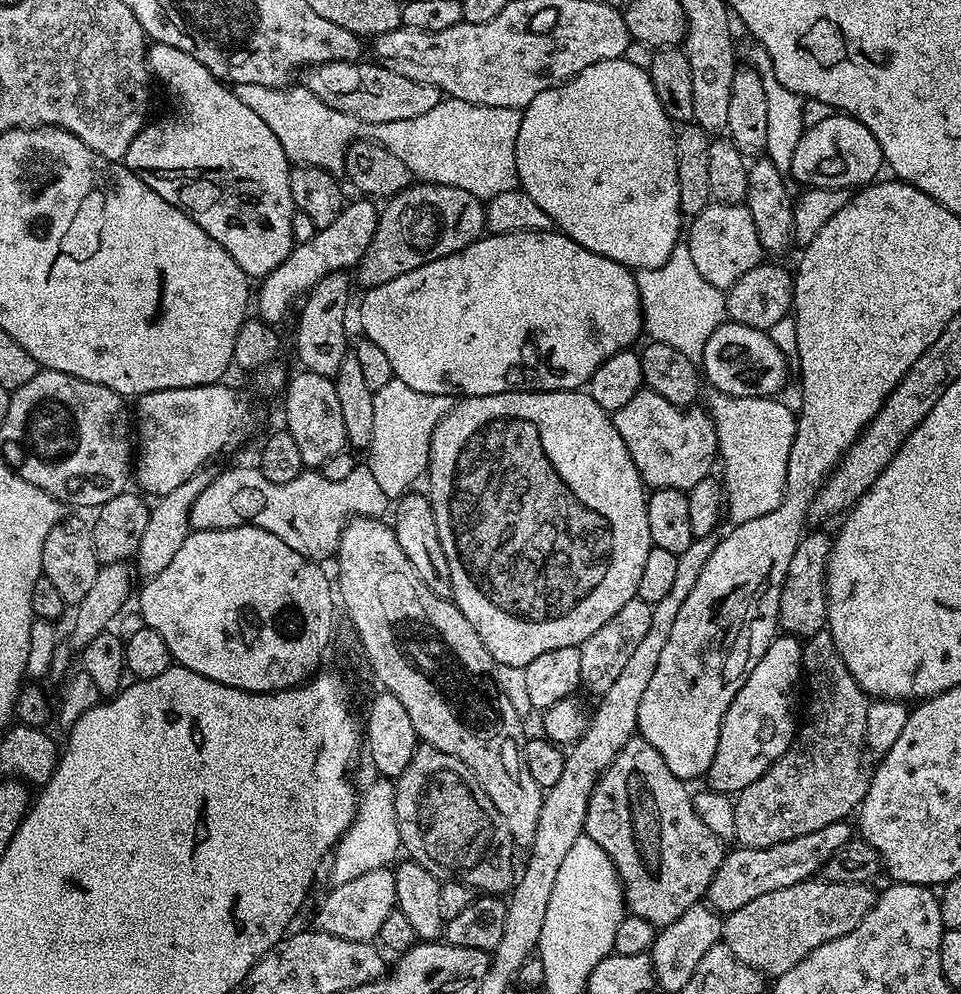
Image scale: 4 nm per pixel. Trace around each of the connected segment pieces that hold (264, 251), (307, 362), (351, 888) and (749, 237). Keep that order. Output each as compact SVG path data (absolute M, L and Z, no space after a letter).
M153 43L147 49L146 59L149 73L155 79L156 76L160 79L161 86L168 91L168 96L172 99L172 113L162 117L161 120L153 119L145 124L144 129L134 138L134 142L130 142L130 150L126 150L123 164L135 176L142 178L142 182L146 182L146 186L150 186L150 190L154 190L154 194L166 198L166 202L179 204L187 216L194 218L194 222L198 222L198 226L202 226L202 230L206 230L206 234L210 234L210 238L214 238L214 242L218 242L218 246L225 248L230 254L230 258L234 262L238 262L238 266L244 271L245 276L249 278L269 276L282 262L286 262L286 258L292 253L294 247L290 234L290 218L294 211L290 194L290 178L288 177L290 161L282 150L282 142L278 142L278 138L274 138L274 130L270 130L270 126L266 126L266 122L262 122L262 118L258 118L258 114L254 114L254 110L250 110L250 106L238 102L235 91L225 81L220 80L210 70L206 70L206 66L202 66L202 62L198 62L198 58L190 58L190 54L186 54L186 50L178 50L178 46Z
M331 272L307 292L300 321L296 324L296 356L300 359L301 369L332 378L344 355L349 353L350 340L348 344L348 332L344 329L344 315L348 312L348 280L350 284L348 272Z
M391 867L370 870L370 874L337 884L331 890L333 892L316 912L315 927L338 938L375 941L382 930L382 922L396 908L396 874Z
M710 202L697 216L691 217L689 224L692 225L689 228L687 225L686 243L690 250L690 258L694 258L694 266L702 273L702 278L706 278L706 282L710 282L710 286L721 290L732 288L734 282L738 282L738 278L742 278L742 274L746 274L746 270L754 270L754 266L758 266L765 259L766 253L764 247L760 245L754 218L750 218L750 210L744 204Z

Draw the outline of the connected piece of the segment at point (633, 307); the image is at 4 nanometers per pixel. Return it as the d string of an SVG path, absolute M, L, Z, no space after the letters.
M559 230L547 232L511 232L497 236L485 234L470 246L458 250L449 256L438 258L434 262L426 262L418 266L418 270L410 270L410 274L398 274L398 278L390 278L390 282L382 282L382 286L374 286L363 293L364 301L360 304L360 328L363 335L374 346L379 346L386 358L390 358L390 366L395 379L406 382L422 394L442 394L453 398L466 396L489 396L503 392L571 392L580 390L588 380L610 358L619 352L627 352L632 344L644 332L644 311L640 305L640 295L636 285L633 269L624 264L614 262L602 254L594 254L586 250L578 242L565 236Z

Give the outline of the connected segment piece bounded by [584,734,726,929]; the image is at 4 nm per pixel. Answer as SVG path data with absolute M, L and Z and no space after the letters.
M637 734L633 736L630 742L626 742L623 750L610 762L610 766L605 772L600 775L594 790L590 794L590 802L586 810L585 833L590 838L594 838L594 842L598 842L598 846L602 846L602 850L606 850L606 854L612 859L612 864L616 867L616 872L620 875L620 882L624 886L627 911L633 916L644 918L647 922L655 925L657 929L662 929L670 922L674 922L674 918L679 918L685 910L690 910L690 906L701 903L702 897L707 893L714 874L718 874L718 868L722 866L726 855L725 841L720 840L718 834L713 834L707 828L706 822L702 822L702 818L698 818L698 814L692 805L693 793L688 792L688 788L689 785L685 781L679 780L670 770L670 766L666 766L662 754L658 754L658 750L654 750L654 746L650 746L650 742L646 742L643 736Z

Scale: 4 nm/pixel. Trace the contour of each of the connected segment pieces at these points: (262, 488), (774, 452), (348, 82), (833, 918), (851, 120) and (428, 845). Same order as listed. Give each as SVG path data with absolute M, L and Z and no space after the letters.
M367 466L352 468L345 474L344 480L331 480L328 476L320 476L319 471L305 470L300 473L294 482L282 482L275 484L270 482L260 473L259 467L232 468L229 472L216 472L212 481L198 494L198 498L192 507L192 513L188 519L193 529L203 530L205 528L240 528L244 524L253 524L256 528L266 530L270 534L278 534L290 550L298 550L307 560L324 562L324 559L335 557L336 548L340 545L340 535L345 524L354 516L383 517L384 511L389 511L390 502L386 493L379 488L374 474Z
M713 391L706 403L714 426L716 427L716 446L718 460L724 463L722 483L726 497L726 516L732 519L733 525L750 522L750 518L762 518L762 514L770 514L778 510L784 500L786 486L786 466L790 462L790 446L794 446L797 413L783 404L782 399L766 397L732 397L726 393Z
M331 60L325 64L313 64L303 73L303 87L308 88L314 98L326 102L326 106L342 110L342 114L350 114L361 122L418 118L434 110L434 106L438 106L442 99L440 89L426 82L402 78L402 74L394 74L394 70L386 70L375 62L364 63L360 60Z
M813 878L798 882L798 886L770 890L770 894L761 894L754 902L746 902L746 906L723 917L722 942L738 962L754 966L768 978L781 976L786 970L794 970L818 946L850 934L874 906L877 893L870 888L867 883L843 884Z
M828 114L817 124L805 127L798 147L794 150L794 166L791 179L804 188L846 188L849 190L867 186L881 175L885 167L884 155L874 139L874 134L862 126L853 116Z
M420 746L417 747L414 756L410 758L410 764L406 766L406 770L402 770L402 774L395 777L394 783L396 786L396 817L398 818L400 842L403 851L405 853L408 851L407 855L411 859L415 860L417 864L422 865L426 870L430 870L430 874L434 874L441 882L456 881L467 884L469 888L480 894L504 894L511 889L514 883L514 872L512 876L512 852L514 853L512 835L502 818L502 814L498 814L498 810L494 810L494 802L490 802L490 798L486 798L486 790L482 790L478 778L474 778L474 774L470 774L470 770L465 764L458 762L458 758L454 758L442 750Z

